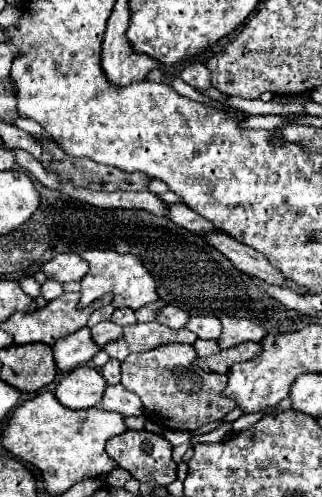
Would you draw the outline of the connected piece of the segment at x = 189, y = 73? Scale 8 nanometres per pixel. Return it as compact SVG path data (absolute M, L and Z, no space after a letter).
M190 63L190 65L186 65L182 69L180 77L188 85L192 85L194 89L198 89L198 91L206 91L206 89L212 87L212 83L210 83L210 71L202 63Z

